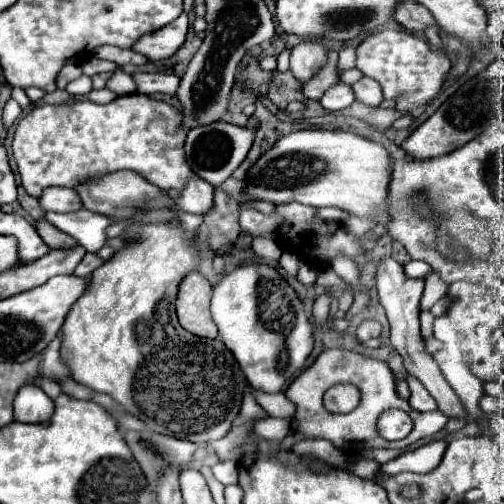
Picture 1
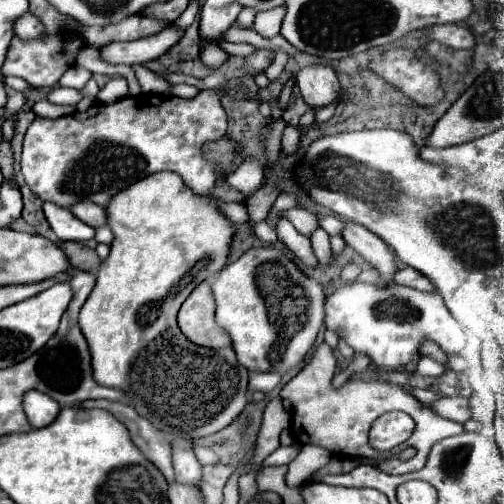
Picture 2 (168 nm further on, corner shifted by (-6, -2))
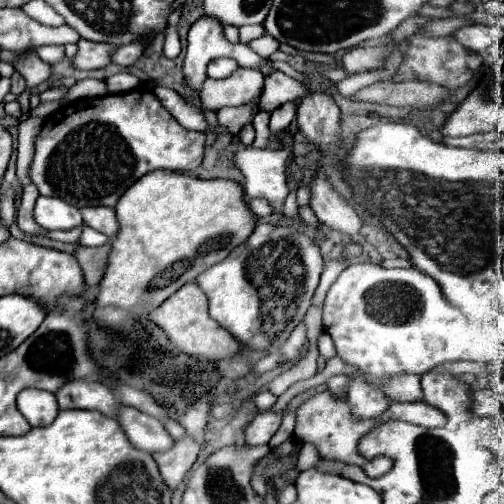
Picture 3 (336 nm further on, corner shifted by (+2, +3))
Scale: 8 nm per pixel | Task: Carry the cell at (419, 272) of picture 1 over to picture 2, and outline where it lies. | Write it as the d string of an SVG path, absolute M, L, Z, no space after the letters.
M406 267L406 269L398 271L396 275L398 275L396 281L398 281L400 285L406 285L406 287L412 287L412 289L418 289L418 291L428 291L428 293L430 293L430 291L436 291L434 283L432 283L428 277L424 277L420 271L412 269L412 267Z

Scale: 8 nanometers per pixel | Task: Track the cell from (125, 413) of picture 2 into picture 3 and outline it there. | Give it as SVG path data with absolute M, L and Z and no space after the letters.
M70 380L56 392L56 400L62 410L66 408L82 408L82 410L98 410L110 418L118 412L118 400L110 388L96 380Z

